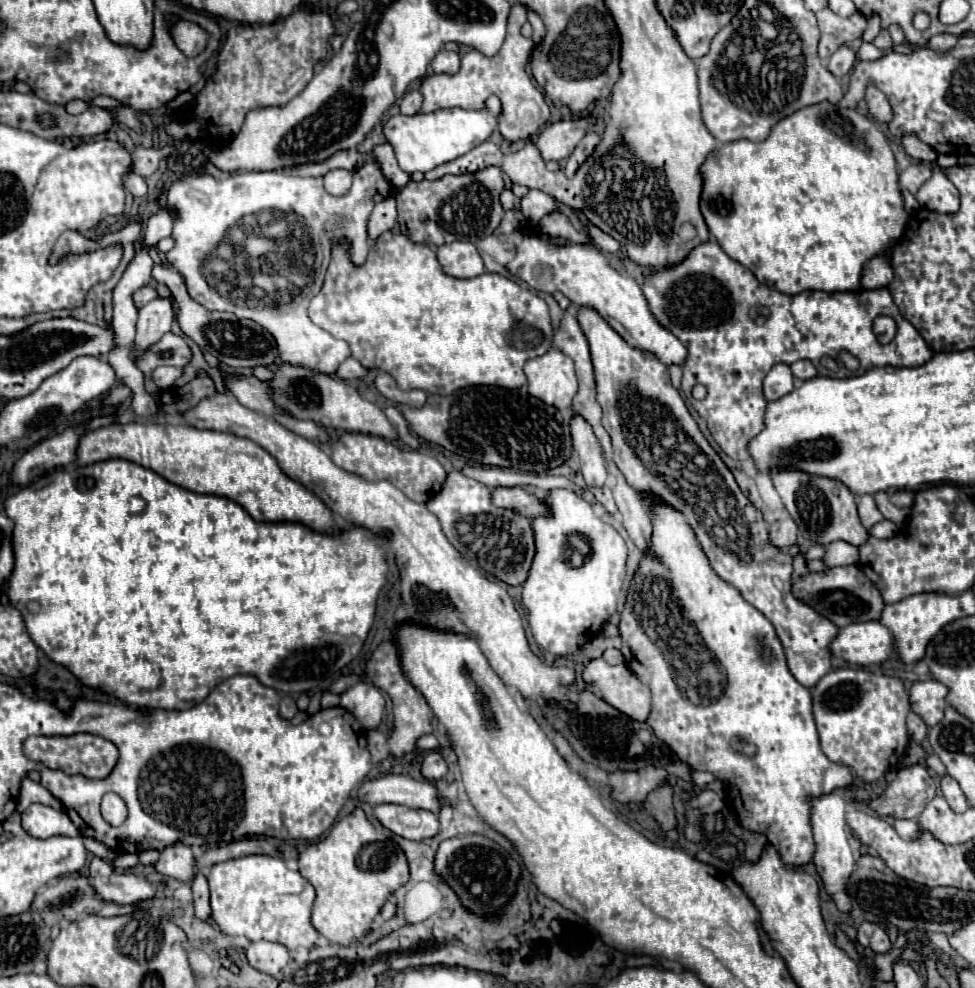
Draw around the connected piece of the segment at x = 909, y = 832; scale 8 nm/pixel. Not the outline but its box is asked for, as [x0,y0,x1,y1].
[894,820,918,840]

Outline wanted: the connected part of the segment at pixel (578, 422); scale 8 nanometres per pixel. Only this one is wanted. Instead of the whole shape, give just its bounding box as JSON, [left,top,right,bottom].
[570,416,608,486]

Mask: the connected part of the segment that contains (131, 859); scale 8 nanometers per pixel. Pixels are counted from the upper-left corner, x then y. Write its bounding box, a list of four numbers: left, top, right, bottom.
[114,854,140,870]

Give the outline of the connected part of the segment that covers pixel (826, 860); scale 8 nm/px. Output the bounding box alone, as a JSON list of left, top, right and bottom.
[810,792,854,914]

